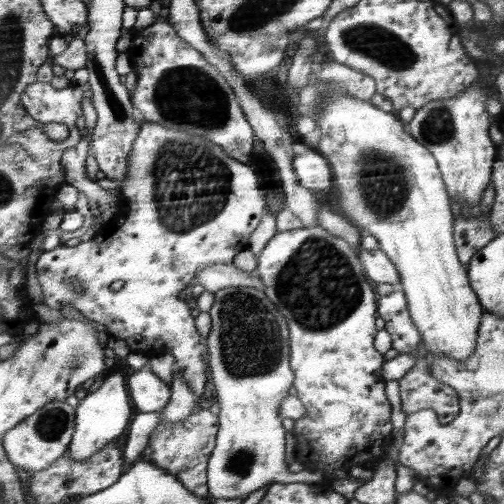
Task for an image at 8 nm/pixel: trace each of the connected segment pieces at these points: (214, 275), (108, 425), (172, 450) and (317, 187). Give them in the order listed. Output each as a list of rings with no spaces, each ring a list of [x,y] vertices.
[[[233,263],[206,266],[197,274],[197,278],[198,284],[210,293],[240,285],[264,289],[264,283],[255,272],[240,270]]]
[[[122,371],[107,374],[95,389],[88,391],[84,399],[79,401],[77,410],[77,432],[73,436],[73,444],[68,452],[75,459],[86,459],[100,451],[104,445],[118,438],[130,422],[132,408],[126,391],[127,379]]]
[[[208,409],[192,411],[186,419],[176,423],[159,423],[150,435],[152,455],[149,460],[157,467],[175,474],[188,487],[188,490],[200,498],[209,498],[208,464],[216,444],[219,415]]]
[[[316,150],[308,152],[308,156],[304,156],[304,154],[295,155],[291,165],[298,182],[303,187],[309,187],[316,196],[318,196],[318,192],[330,190],[332,185],[328,179],[331,175],[330,165]]]

